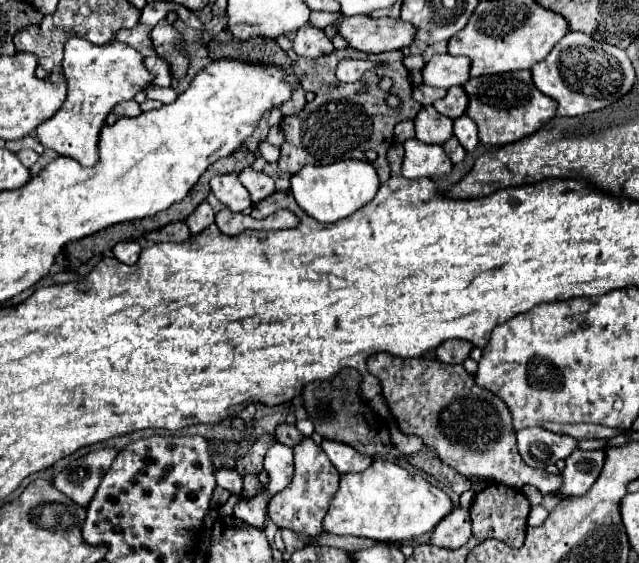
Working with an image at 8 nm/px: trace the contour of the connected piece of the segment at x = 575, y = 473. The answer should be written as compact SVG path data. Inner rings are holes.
M574 450L566 458L566 468L562 472L564 486L560 498L584 494L600 476L604 466L604 450Z

